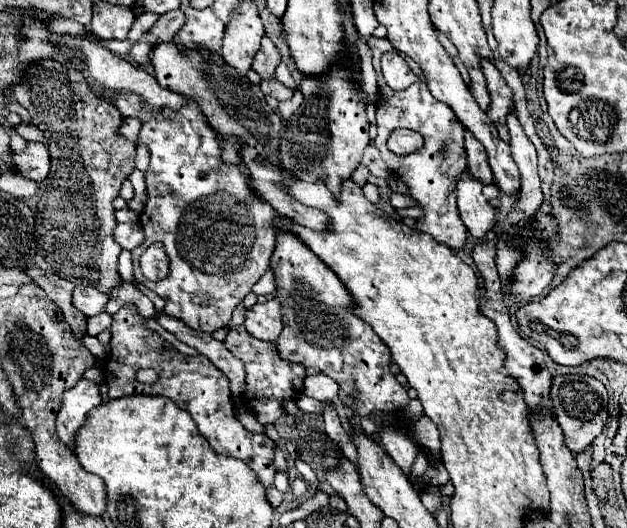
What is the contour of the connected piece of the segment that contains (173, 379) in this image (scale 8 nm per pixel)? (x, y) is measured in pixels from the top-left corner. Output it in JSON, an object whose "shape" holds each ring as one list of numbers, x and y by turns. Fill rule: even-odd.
{"shape":[[133,303,123,305,113,315,111,325,111,349,109,349,109,361,105,363,105,381,109,387,109,397,119,399,125,395,137,395,137,391,145,395,163,395,181,405,181,409,189,411,193,421,197,423,201,435,209,441,209,445,219,455,229,455,245,461,259,477,259,481,269,487,275,477,275,465,273,465,273,441,263,433,251,433,247,431,235,417,235,409,231,403,229,393,229,379,225,373,221,373,205,355,183,355,179,353,169,341,165,341,159,333,145,327,147,319,139,315,137,307],[139,369,153,369,157,371,159,379,151,385,139,383,135,379]]}

